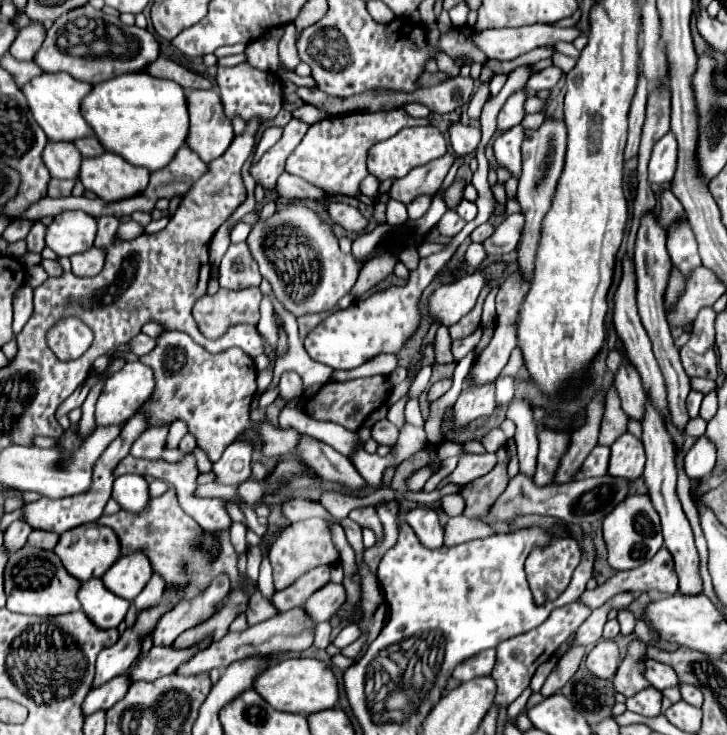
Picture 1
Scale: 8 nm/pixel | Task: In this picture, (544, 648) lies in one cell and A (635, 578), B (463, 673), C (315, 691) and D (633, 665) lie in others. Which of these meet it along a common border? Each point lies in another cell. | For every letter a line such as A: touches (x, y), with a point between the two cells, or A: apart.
A: touches (586, 604)
B: touches (494, 662)
C: apart
D: apart

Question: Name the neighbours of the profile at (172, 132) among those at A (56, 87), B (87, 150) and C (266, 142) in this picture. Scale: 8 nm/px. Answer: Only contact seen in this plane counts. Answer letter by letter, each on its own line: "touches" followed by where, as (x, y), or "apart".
A: touches (86, 121)
B: touches (99, 142)
C: apart

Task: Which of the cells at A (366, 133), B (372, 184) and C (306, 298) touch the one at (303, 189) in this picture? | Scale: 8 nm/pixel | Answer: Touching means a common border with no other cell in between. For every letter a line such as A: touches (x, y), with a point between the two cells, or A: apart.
A: touches (307, 181)
B: apart
C: touches (298, 200)

